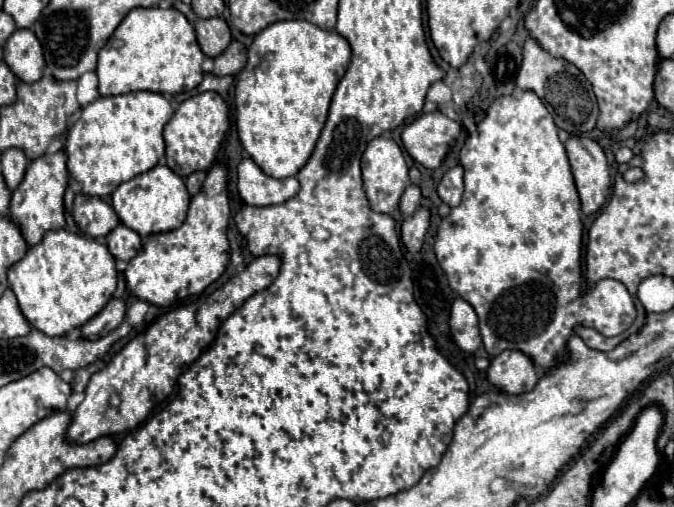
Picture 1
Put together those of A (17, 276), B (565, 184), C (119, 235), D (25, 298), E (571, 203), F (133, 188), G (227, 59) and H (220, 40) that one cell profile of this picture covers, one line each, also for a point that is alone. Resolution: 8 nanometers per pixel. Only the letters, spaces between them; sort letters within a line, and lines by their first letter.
A D
B E
C
F
G
H

